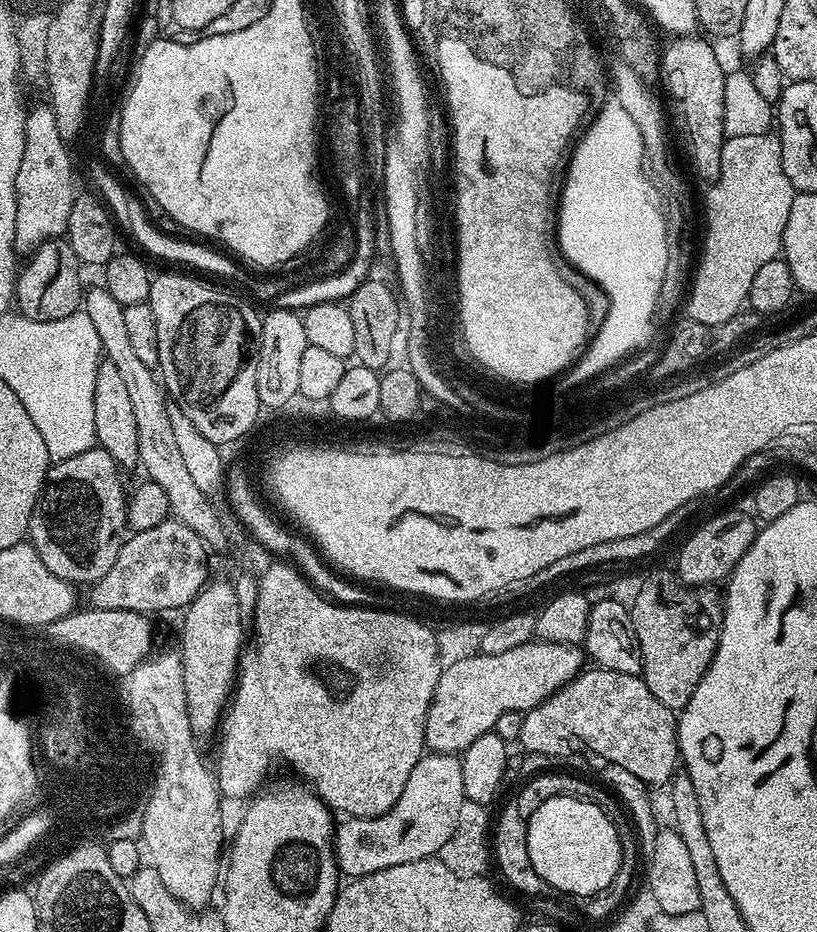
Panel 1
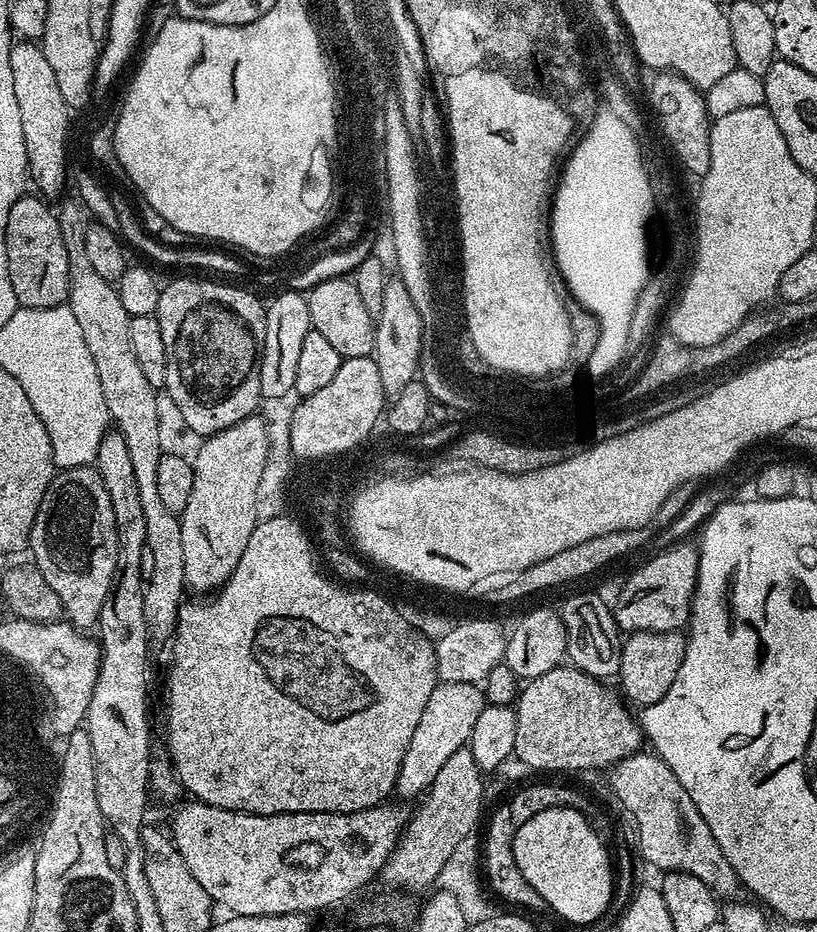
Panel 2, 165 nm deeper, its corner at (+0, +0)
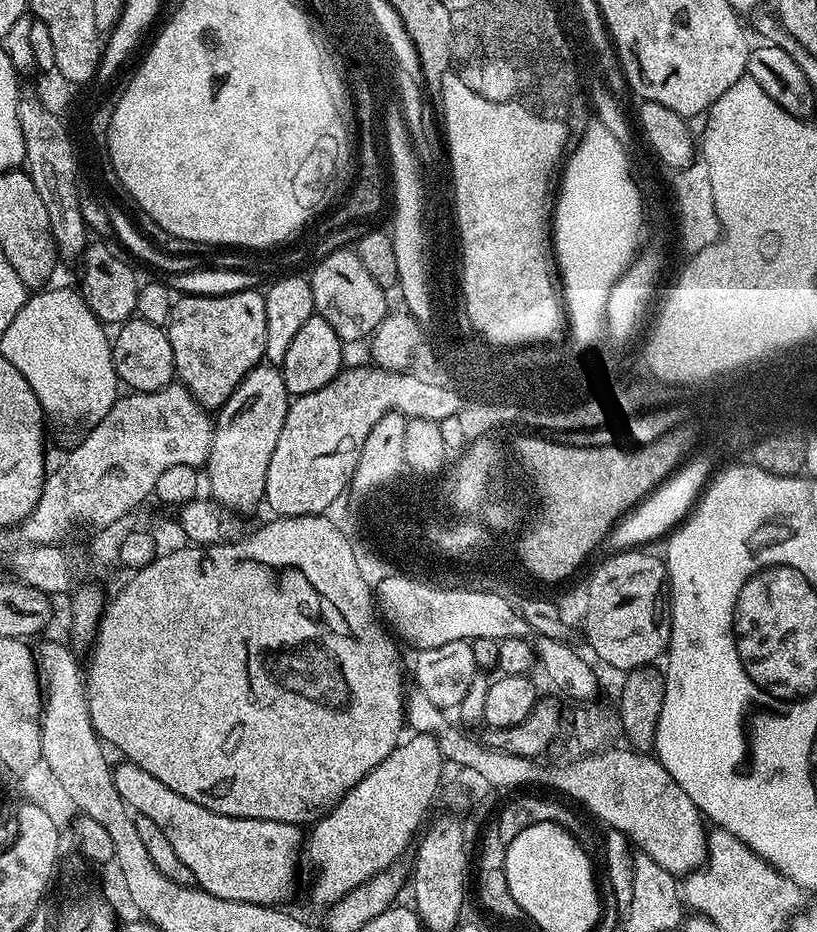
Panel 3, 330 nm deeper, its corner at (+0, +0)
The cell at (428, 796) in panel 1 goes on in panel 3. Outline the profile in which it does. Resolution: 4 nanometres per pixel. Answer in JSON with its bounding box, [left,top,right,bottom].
[112,763,302,906]

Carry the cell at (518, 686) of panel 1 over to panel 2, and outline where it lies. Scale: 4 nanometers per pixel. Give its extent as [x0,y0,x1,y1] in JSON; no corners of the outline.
[394,683,485,797]

